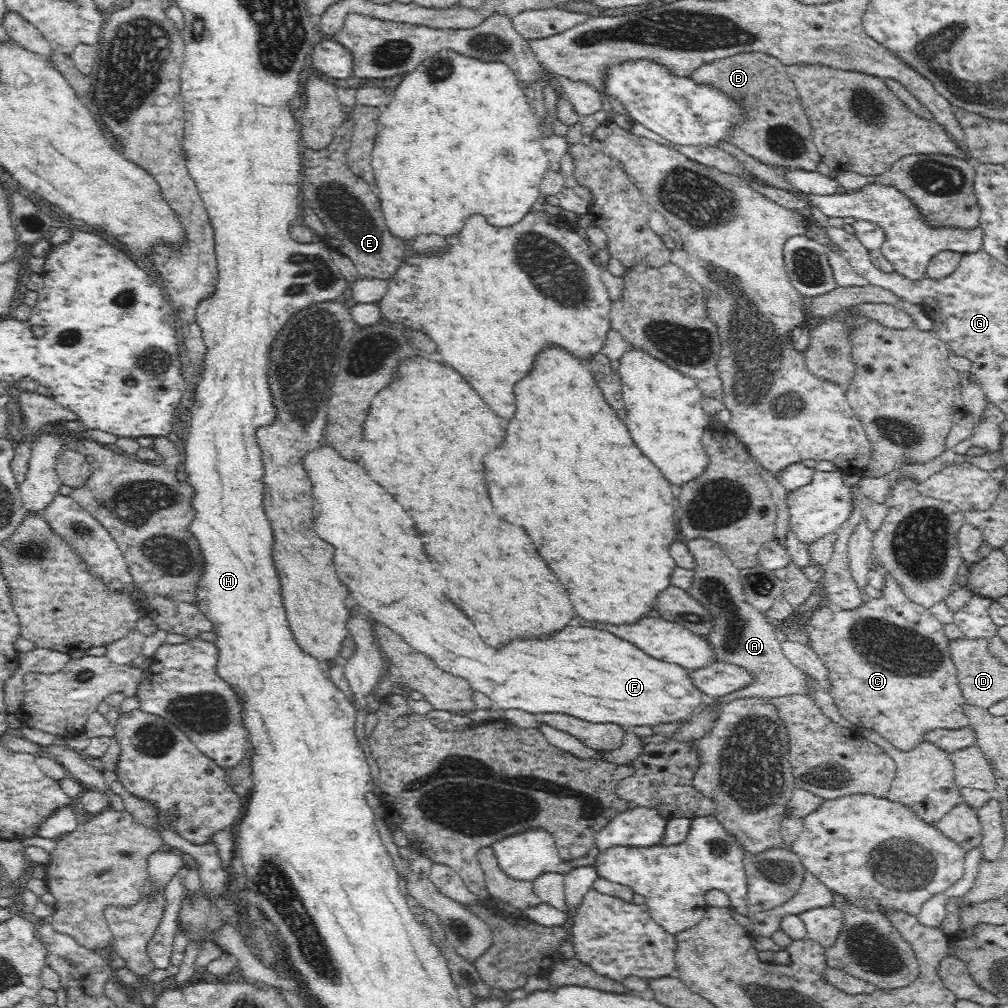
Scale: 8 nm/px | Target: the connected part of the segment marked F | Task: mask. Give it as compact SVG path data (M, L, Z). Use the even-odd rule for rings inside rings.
M318 446L316 450L310 450L304 456L302 466L306 472L310 472L308 478L312 482L314 530L322 540L336 548L336 574L348 586L348 590L354 592L352 596L358 605L364 606L374 622L392 629L406 644L426 653L446 672L466 679L474 691L486 694L498 708L518 708L532 714L560 712L584 718L588 722L614 722L631 729L635 726L653 728L662 723L690 718L707 699L683 665L656 660L634 644L596 628L566 626L548 640L526 638L508 640L504 648L484 646L482 638L472 628L472 622L462 614L454 614L454 604L444 594L440 594L436 588L432 588L432 592L424 592L420 588L420 570L432 568L432 562L424 554L416 528L412 528L412 518L402 510L392 494L372 482L360 464L342 458L332 446Z

